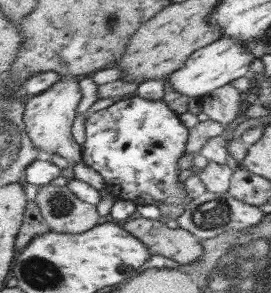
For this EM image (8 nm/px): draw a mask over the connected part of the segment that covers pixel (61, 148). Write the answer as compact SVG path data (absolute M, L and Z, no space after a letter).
M63 76L63 79L51 89L31 96L26 101L23 119L29 137L40 149L42 157L50 159L52 155L57 155L65 161L73 161L77 164L84 162L84 147L73 139L73 123L75 123L75 116L78 115L77 107L81 99L83 99L83 93L79 88L79 81L76 81L74 76Z

